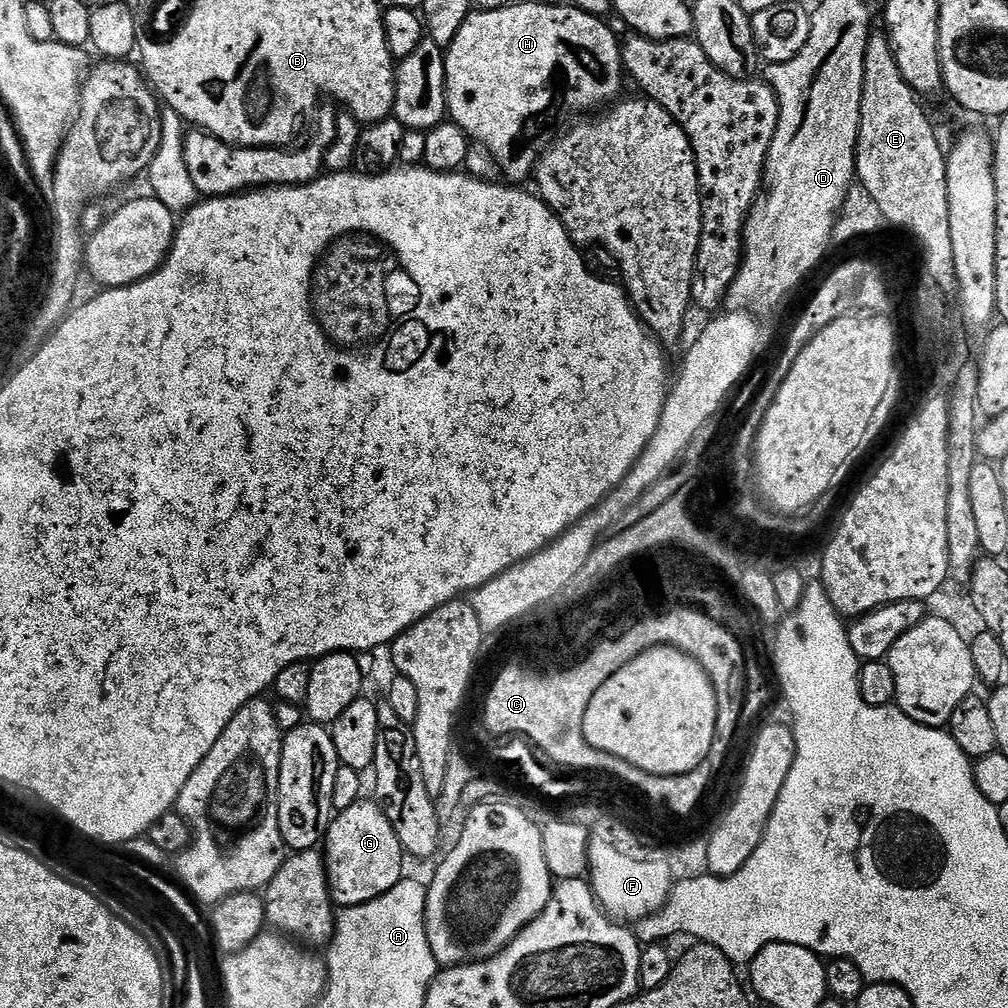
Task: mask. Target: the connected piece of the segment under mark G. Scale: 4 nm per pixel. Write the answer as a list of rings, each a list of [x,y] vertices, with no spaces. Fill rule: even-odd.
[[[361,798],[354,806],[336,812],[322,841],[328,889],[337,909],[374,902],[374,898],[394,890],[394,886],[398,886],[398,882],[406,876],[406,853],[402,842],[398,842],[398,834],[394,834],[394,826],[390,826],[390,818],[386,818],[379,804],[368,800]]]

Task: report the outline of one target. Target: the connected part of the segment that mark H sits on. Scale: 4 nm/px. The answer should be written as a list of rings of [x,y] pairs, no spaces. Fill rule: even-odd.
[[[508,4],[505,8],[473,10],[444,54],[447,115],[470,141],[486,146],[508,182],[524,182],[527,176],[529,179],[533,175],[538,147],[532,140],[520,140],[531,120],[546,115],[563,96],[565,106],[572,112],[603,109],[621,95],[620,87],[626,81],[624,59],[620,57],[621,41],[616,41],[615,34],[603,24],[605,21],[581,8],[564,4]]]

